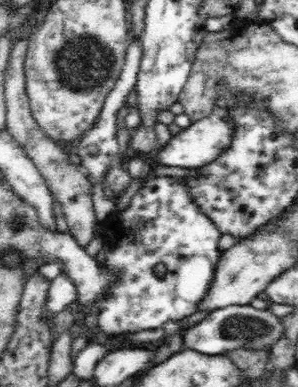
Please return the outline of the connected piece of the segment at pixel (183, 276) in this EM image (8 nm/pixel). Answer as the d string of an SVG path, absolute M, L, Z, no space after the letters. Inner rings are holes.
M157 176L157 178L149 178L147 182L138 190L138 192L131 197L130 205L123 210L118 208L113 211L107 218L102 220L101 236L103 237L104 247L106 249L105 262L109 266L113 267L115 271L121 271L121 281L115 284L113 288L109 290L109 296L101 302L101 304L94 307L94 311L97 312L97 331L104 335L104 338L121 333L137 333L144 329L158 329L163 328L164 324L168 321L181 321L185 316L191 316L198 310L198 306L201 304L203 298L206 297L207 291L210 289L214 274L216 271L217 263L219 262L221 253L217 246L219 246L219 239L222 237L221 231L217 229L217 225L211 223L211 219L199 209L199 205L193 201L193 197L189 193L188 187L183 179L171 178L171 176ZM157 264L165 264L167 271L165 276L159 278L153 273L153 267Z

